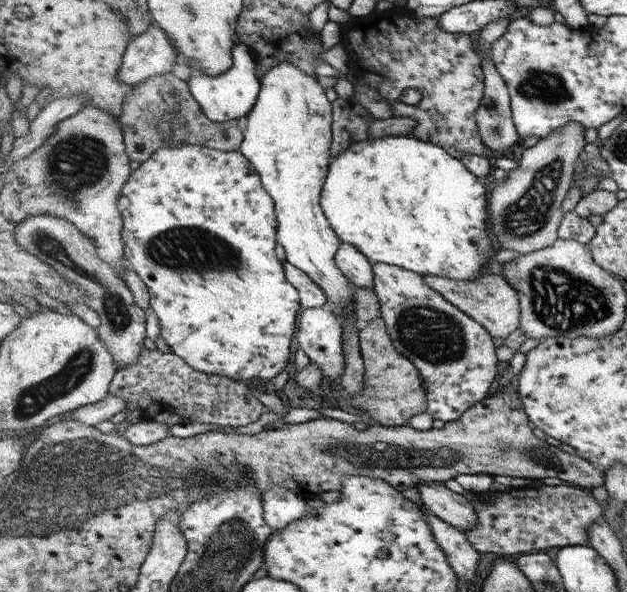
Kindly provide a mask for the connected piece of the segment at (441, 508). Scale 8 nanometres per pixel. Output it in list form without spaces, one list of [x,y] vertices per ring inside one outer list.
[[[417,482],[424,507],[461,531],[478,524],[478,514],[470,501],[440,482]]]

